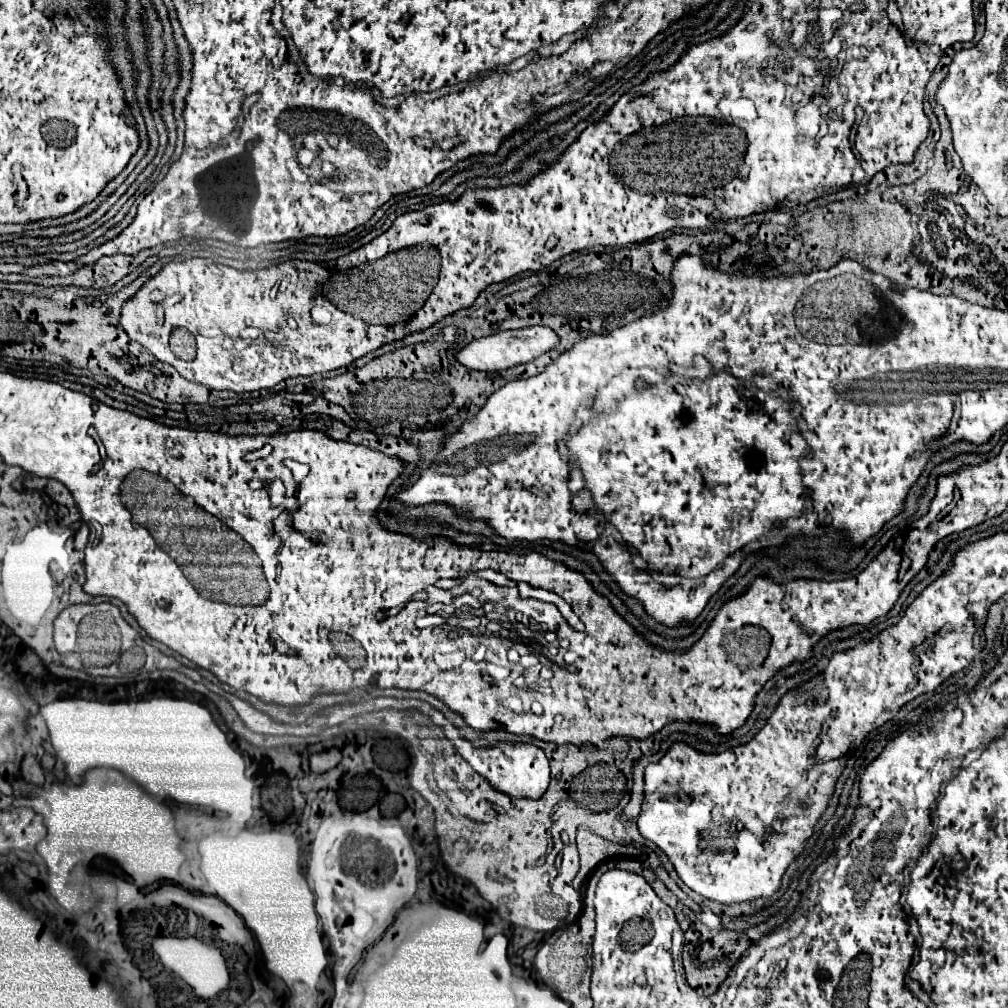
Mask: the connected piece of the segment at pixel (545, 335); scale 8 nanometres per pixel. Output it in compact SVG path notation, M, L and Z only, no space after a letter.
M531 326L531 328L521 328L521 330L507 330L507 332L497 332L487 338L479 338L469 342L457 352L457 362L463 364L469 370L481 370L481 372L497 372L497 370L507 370L511 366L523 364L533 360L535 356L541 356L543 352L555 348L559 344L557 334L551 328L545 326Z

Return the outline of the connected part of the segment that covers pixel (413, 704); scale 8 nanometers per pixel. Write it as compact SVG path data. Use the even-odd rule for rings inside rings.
M377 698L377 702L383 702L383 708L389 708L389 710L415 710L415 712L425 714L435 725L443 728L443 736L455 746L457 754L463 760L467 760L469 766L479 776L483 776L497 792L503 792L503 794L513 796L513 798L529 798L529 800L539 800L545 794L545 790L549 786L549 760L545 758L541 748L537 748L533 744L511 746L511 744L501 742L495 748L479 750L479 748L473 748L467 740L461 740L457 728L453 728L447 722L447 718L443 714L439 714L437 710L433 710L427 702L421 702L421 700L397 700L397 698Z

